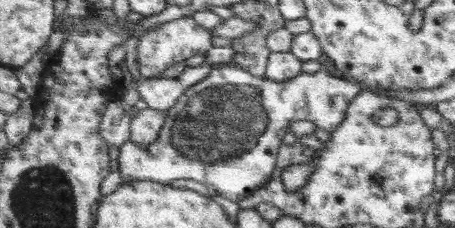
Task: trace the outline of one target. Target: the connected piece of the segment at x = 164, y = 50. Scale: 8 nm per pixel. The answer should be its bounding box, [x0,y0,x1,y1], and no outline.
[136,16,213,78]

